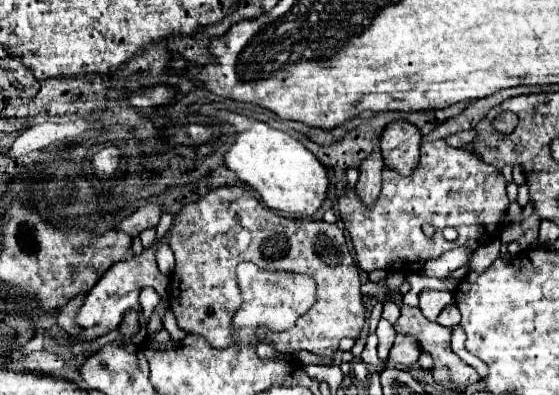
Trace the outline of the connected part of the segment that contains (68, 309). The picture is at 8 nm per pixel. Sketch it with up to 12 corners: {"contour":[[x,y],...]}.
{"contour":[[76,295],[60,309],[58,325],[70,335],[80,333],[74,315],[84,295]]}

